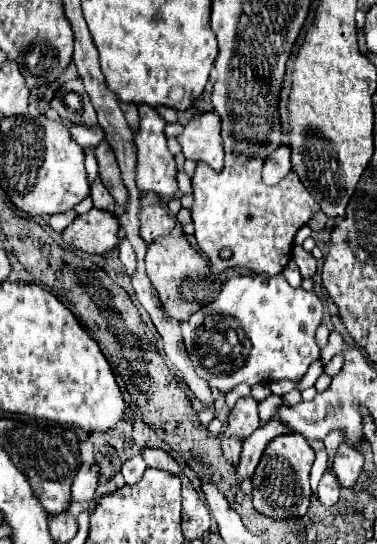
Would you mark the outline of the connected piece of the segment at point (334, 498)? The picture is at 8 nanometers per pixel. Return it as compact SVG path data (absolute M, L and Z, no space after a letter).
M326 472L318 484L318 500L324 506L334 506L338 502L338 494L340 494L340 484L336 476L332 472Z

